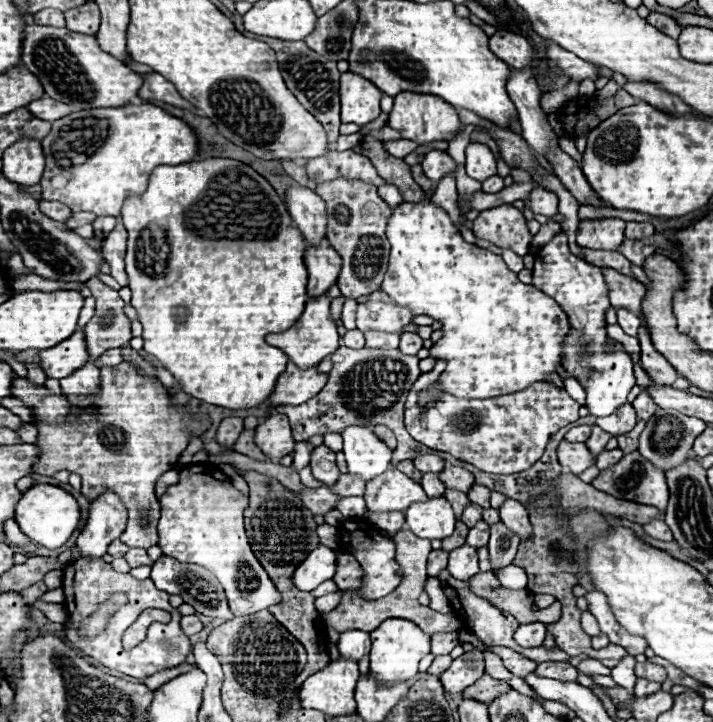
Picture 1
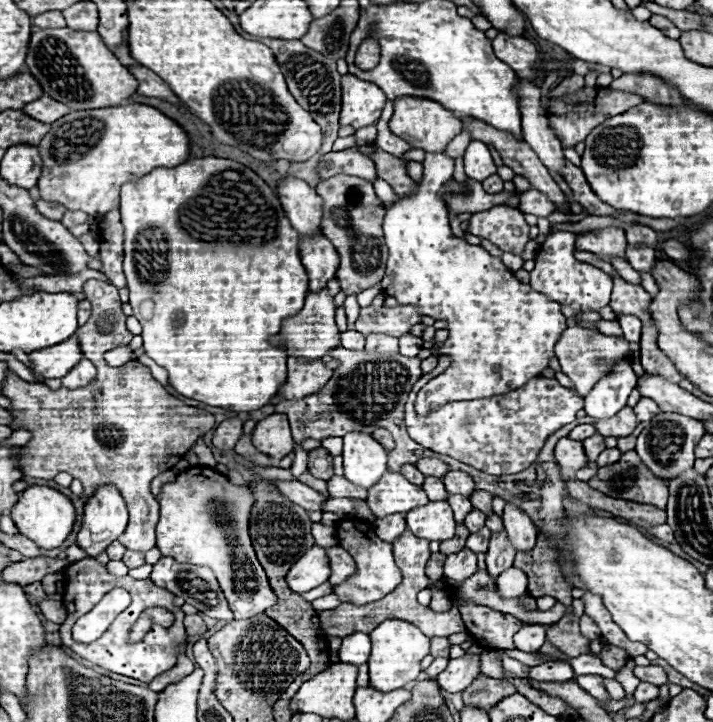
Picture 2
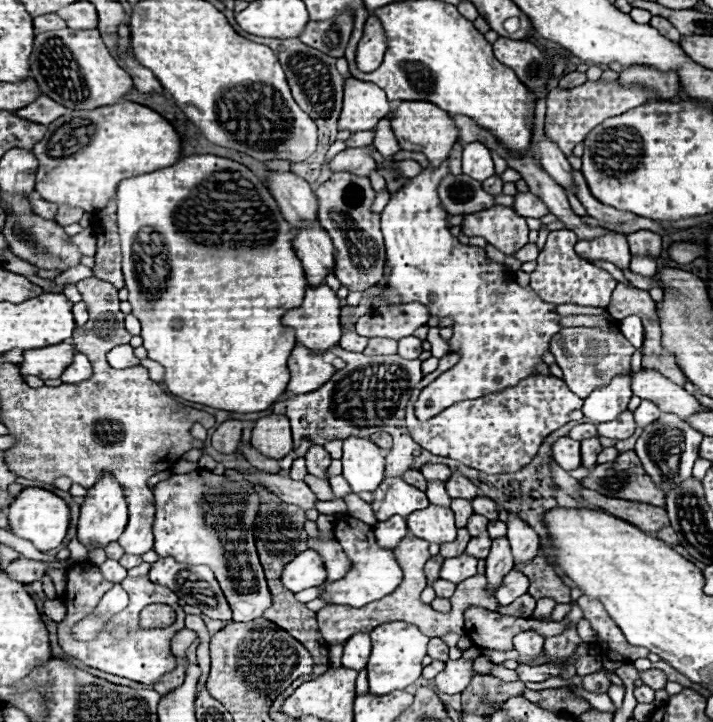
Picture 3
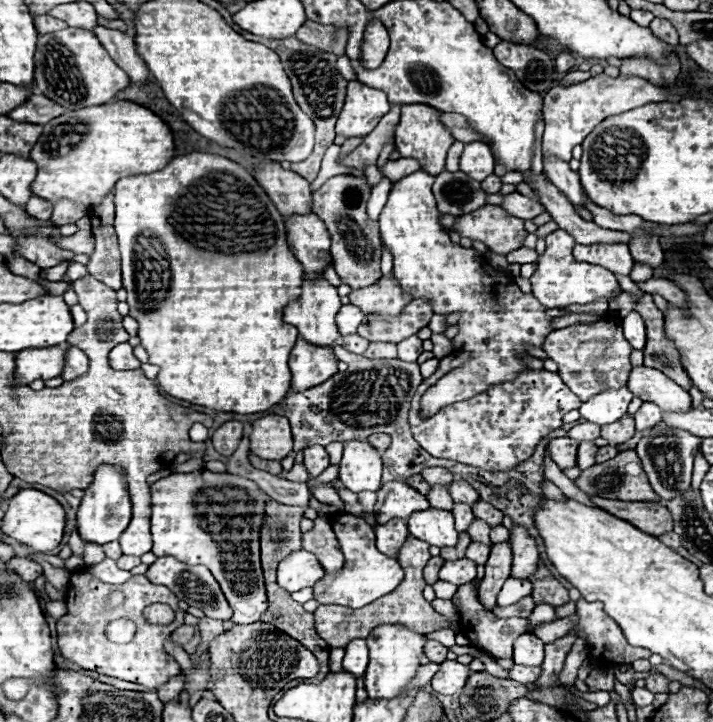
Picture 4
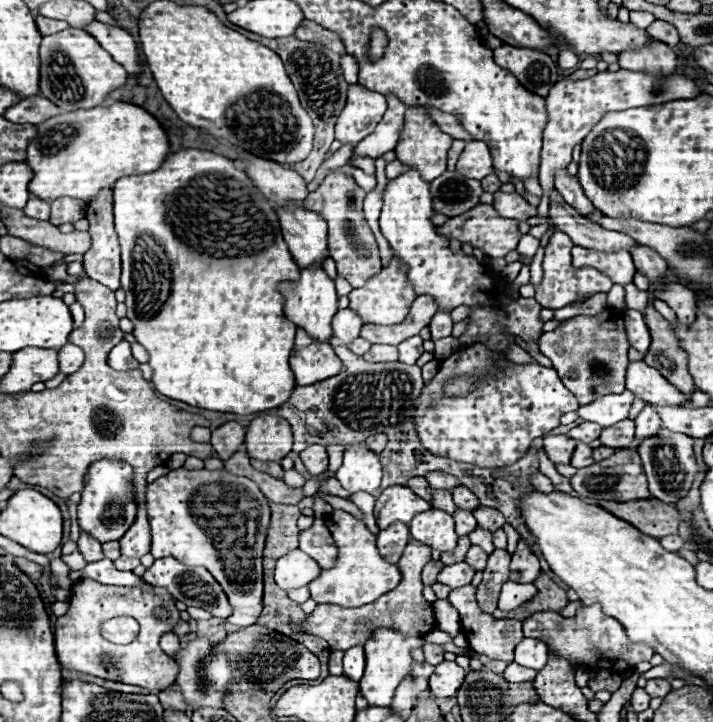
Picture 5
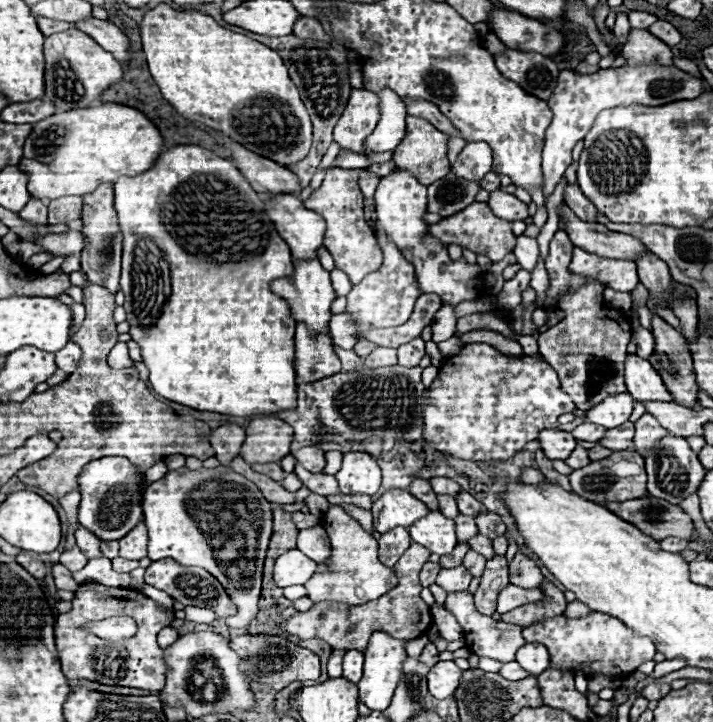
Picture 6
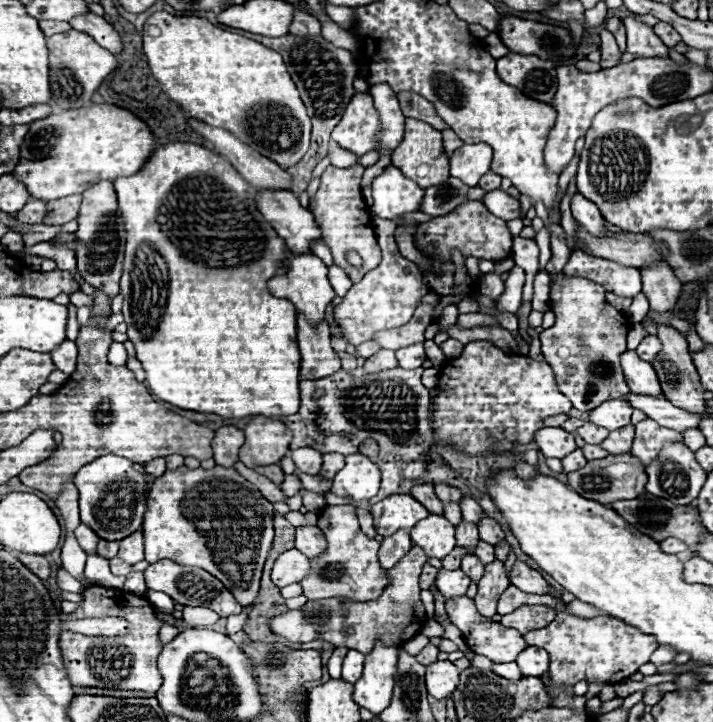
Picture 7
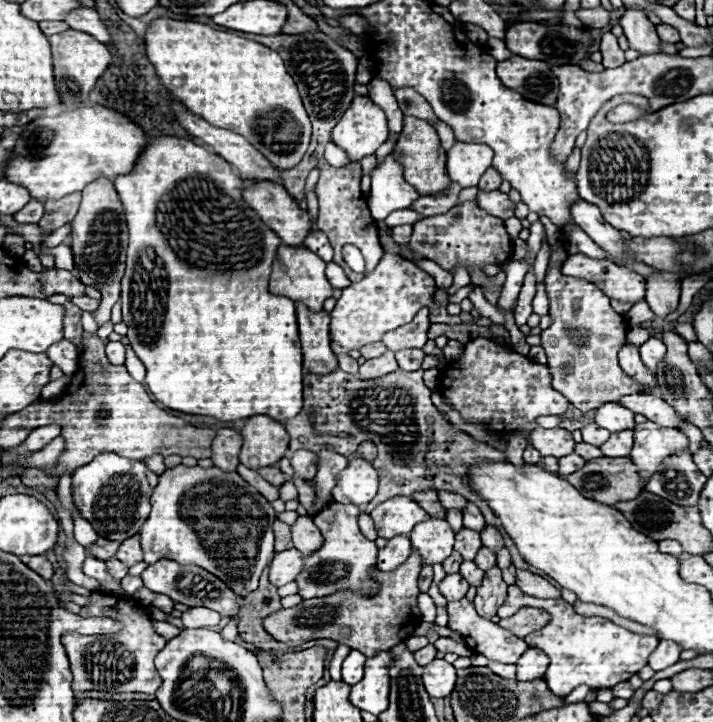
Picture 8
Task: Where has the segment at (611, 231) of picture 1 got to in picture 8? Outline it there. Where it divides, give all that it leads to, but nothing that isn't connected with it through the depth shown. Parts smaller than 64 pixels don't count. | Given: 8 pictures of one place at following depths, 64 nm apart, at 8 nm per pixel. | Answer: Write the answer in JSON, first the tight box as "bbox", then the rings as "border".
{"bbox":[562,254,646,302],"border":[[[570,254],[562,264],[564,276],[584,278],[596,284],[606,296],[622,302],[638,302],[646,294],[644,278],[628,268],[616,266],[612,260],[596,260],[584,254]]]}

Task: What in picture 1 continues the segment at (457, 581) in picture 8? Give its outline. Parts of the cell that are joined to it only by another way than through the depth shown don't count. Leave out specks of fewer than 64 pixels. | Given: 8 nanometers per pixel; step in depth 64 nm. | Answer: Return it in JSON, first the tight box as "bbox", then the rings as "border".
{"bbox":[448,544,480,580],"border":[[[464,544],[462,548],[456,548],[454,552],[450,552],[448,570],[458,580],[470,580],[472,576],[476,576],[480,572],[476,548]]]}

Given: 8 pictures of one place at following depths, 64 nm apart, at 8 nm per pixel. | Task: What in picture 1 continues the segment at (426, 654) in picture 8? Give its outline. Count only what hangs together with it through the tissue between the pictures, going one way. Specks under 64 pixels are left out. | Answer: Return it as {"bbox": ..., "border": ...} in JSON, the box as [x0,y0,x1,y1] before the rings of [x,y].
{"bbox":[432,632,458,654],"border":[[[438,632],[432,636],[432,654],[450,654],[452,648],[456,648],[458,642],[458,632]]]}

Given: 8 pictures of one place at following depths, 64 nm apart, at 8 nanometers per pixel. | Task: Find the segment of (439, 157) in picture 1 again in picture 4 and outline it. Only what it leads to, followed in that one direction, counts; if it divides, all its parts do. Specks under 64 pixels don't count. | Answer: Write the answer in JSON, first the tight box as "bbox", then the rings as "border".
{"bbox":[380,170,552,418],"border":[[[418,170],[404,176],[390,190],[388,202],[380,214],[380,234],[394,258],[394,278],[404,292],[414,298],[430,300],[434,314],[474,314],[472,318],[460,318],[460,334],[452,338],[452,344],[460,352],[468,352],[470,360],[448,372],[438,380],[420,400],[422,418],[434,416],[438,408],[468,400],[478,392],[486,392],[494,384],[514,380],[528,366],[524,356],[530,348],[542,348],[546,336],[552,332],[552,316],[546,314],[532,294],[520,292],[506,272],[492,268],[474,248],[462,248],[452,244],[448,232],[440,224],[440,212],[434,208],[432,184],[434,176]]]}

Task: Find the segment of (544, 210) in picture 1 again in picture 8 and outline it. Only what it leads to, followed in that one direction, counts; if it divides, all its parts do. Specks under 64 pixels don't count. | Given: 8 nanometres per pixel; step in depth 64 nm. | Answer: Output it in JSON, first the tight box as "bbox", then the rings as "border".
{"bbox":[476,192,516,220],"border":[[[478,192],[478,198],[476,198],[478,206],[484,208],[488,214],[494,214],[502,220],[508,220],[514,216],[514,210],[516,210],[516,202],[512,202],[508,198],[508,194],[504,192]]]}

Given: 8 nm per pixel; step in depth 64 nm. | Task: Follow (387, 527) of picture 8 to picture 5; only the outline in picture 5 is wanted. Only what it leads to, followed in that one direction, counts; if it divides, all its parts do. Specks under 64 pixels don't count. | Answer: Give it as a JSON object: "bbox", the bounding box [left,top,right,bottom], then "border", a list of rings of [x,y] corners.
{"bbox":[374,484,432,528],"border":[[[392,484],[390,488],[384,488],[382,494],[376,498],[374,516],[378,528],[386,528],[392,522],[410,524],[410,520],[418,512],[426,512],[430,508],[432,506],[424,498],[416,496],[408,486]]]}

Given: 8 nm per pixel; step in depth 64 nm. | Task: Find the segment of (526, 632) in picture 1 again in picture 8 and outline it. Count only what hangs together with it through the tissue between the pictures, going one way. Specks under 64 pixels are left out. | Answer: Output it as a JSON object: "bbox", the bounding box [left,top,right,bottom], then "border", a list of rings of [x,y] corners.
{"bbox":[516,648,548,680],"border":[[[528,648],[516,662],[518,672],[516,678],[518,680],[534,680],[534,678],[542,678],[546,674],[548,668],[548,656],[538,650],[538,648]]]}

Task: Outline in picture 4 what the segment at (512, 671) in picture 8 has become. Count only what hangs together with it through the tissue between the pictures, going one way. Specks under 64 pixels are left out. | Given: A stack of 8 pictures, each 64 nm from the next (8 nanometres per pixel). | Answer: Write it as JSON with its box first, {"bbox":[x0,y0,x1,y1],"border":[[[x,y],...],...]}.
{"bbox":[510,664,542,684],"border":[[[518,664],[510,668],[510,678],[520,684],[532,684],[538,680],[540,674],[542,674],[542,668],[518,668]]]}

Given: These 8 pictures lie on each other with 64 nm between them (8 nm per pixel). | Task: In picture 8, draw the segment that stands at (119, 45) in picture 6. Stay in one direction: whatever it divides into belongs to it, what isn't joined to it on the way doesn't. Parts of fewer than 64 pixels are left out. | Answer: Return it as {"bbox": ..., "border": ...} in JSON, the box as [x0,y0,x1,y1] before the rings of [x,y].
{"bbox":[66,8,110,46],"border":[[[76,8],[72,10],[66,20],[68,26],[72,30],[78,30],[78,32],[86,32],[90,36],[94,36],[98,42],[102,42],[104,46],[110,44],[110,32],[108,28],[104,26],[104,22],[100,20],[98,12],[96,10],[90,10],[90,8]]]}

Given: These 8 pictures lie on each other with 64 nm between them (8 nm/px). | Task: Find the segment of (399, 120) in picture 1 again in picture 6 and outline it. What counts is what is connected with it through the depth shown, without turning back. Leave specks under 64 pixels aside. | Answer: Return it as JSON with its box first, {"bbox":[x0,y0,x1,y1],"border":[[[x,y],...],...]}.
{"bbox":[394,116,450,186],"border":[[[408,116],[404,140],[394,150],[394,162],[400,170],[412,172],[420,184],[428,186],[450,172],[446,148],[448,136],[444,132],[438,132],[428,120]]]}

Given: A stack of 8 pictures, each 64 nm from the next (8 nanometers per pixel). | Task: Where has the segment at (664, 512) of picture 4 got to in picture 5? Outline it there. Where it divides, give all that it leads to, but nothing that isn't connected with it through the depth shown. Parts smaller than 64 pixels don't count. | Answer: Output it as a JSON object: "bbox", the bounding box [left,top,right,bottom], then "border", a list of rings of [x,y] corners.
{"bbox":[598,498,680,538],"border":[[[656,498],[630,500],[630,502],[598,500],[598,506],[608,510],[610,514],[630,522],[640,532],[644,532],[652,538],[662,538],[662,536],[678,532],[678,524],[680,524],[678,512],[670,504],[660,502]]]}

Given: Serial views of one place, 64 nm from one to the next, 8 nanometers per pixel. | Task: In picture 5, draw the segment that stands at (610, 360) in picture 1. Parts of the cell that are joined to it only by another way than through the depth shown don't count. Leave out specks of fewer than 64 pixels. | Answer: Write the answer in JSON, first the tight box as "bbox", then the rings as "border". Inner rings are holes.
{"bbox":[536,230,634,428],"border":[[[556,230],[548,244],[546,244],[546,256],[542,262],[542,282],[536,286],[536,300],[542,304],[542,308],[560,308],[560,304],[570,304],[570,302],[580,302],[586,300],[598,292],[608,292],[612,288],[612,280],[608,276],[602,276],[602,272],[598,272],[596,268],[574,268],[572,264],[572,250],[574,242],[570,240],[570,236],[562,234],[560,230]],[[624,390],[620,394],[606,394],[606,396],[600,396],[598,400],[594,400],[594,404],[580,406],[578,416],[606,428],[606,426],[612,426],[612,424],[628,418],[632,400],[634,400],[634,394],[630,390]]]}

